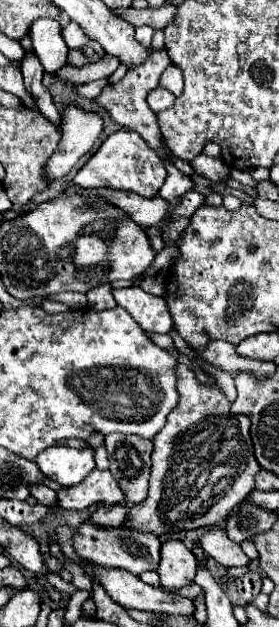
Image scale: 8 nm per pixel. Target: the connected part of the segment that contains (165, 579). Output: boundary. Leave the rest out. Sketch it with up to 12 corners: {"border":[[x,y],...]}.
{"border":[[176,539],[160,551],[160,585],[194,581],[196,559]]}

